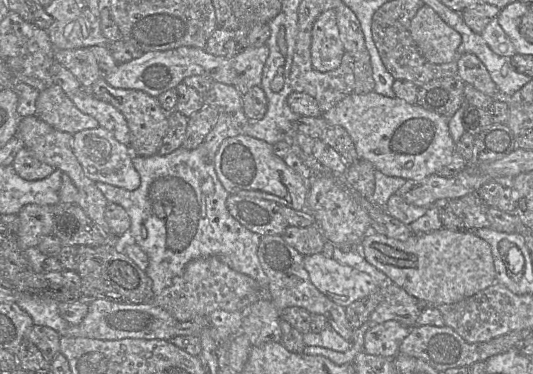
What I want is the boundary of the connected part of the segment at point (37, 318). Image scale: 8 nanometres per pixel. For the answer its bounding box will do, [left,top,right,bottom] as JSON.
[16,295,70,333]

